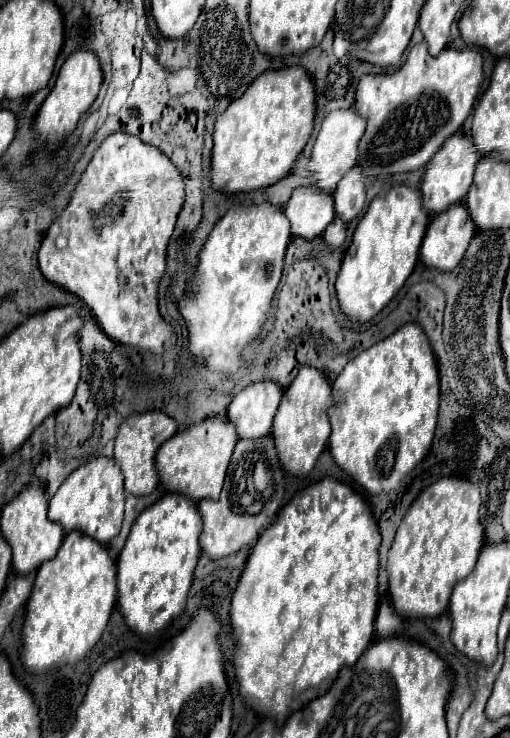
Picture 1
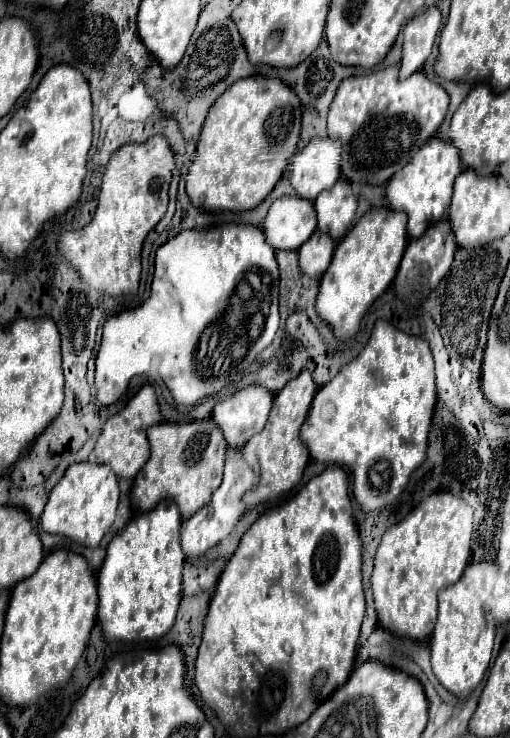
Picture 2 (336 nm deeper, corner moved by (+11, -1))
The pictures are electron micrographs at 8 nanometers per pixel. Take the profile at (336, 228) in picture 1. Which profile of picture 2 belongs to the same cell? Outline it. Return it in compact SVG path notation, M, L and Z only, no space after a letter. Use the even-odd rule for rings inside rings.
M315 231L299 249L299 269L309 277L321 277L331 263L333 249L333 239L321 231Z

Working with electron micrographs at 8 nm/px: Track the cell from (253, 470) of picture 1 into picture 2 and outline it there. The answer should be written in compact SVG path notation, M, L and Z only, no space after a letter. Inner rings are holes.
M239 451L229 453L227 461L225 461L223 483L213 493L211 503L205 505L205 507L201 507L191 519L183 521L183 525L181 525L181 547L183 547L183 551L185 551L187 557L193 557L193 559L201 557L205 551L209 551L213 545L217 545L219 541L223 541L233 531L233 527L237 525L237 521L245 513L241 497L253 485L255 485L255 473L253 473L253 469L243 461L243 457L241 457Z

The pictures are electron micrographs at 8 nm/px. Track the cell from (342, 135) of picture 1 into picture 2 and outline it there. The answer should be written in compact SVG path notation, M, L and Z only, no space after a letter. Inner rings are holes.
M311 139L303 151L295 153L289 161L291 185L297 195L315 201L321 191L333 187L333 183L341 177L339 159L341 143L337 143L337 139Z

